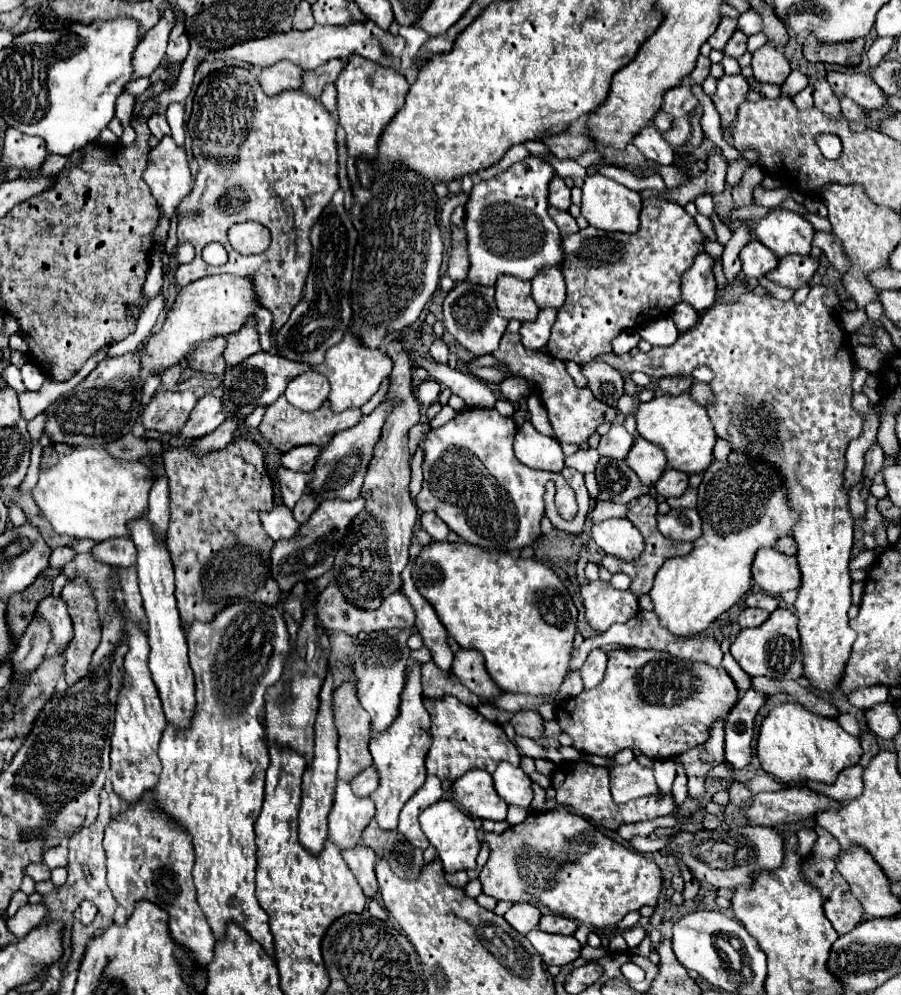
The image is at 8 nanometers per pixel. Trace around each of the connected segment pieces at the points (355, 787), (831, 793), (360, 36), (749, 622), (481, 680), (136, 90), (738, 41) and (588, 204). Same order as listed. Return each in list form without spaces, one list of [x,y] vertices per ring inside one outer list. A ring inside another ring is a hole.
[[[368,767],[364,771],[360,771],[352,781],[352,791],[356,791],[356,797],[368,797],[376,787],[378,787],[378,777],[374,767]]]
[[[854,765],[844,769],[834,785],[816,785],[816,783],[808,783],[808,787],[816,793],[822,793],[830,799],[836,801],[852,801],[856,797],[860,797],[860,793],[864,791],[864,783],[862,783],[862,773],[864,767],[862,765]]]
[[[372,21],[364,23],[352,23],[352,25],[342,25],[342,27],[324,27],[324,25],[314,25],[308,31],[288,31],[288,33],[274,33],[272,37],[262,37],[262,39],[252,39],[244,41],[240,45],[232,45],[222,51],[224,59],[234,59],[234,61],[244,61],[254,67],[270,67],[278,61],[292,61],[302,69],[316,69],[324,65],[330,59],[346,59],[348,55],[356,53],[362,55],[370,61],[376,61],[380,65],[388,65],[394,69],[400,69],[400,55],[404,49],[404,39],[394,37],[388,31],[376,27]]]
[[[744,609],[738,617],[738,623],[740,627],[756,627],[756,625],[762,625],[766,619],[770,617],[768,611],[762,611],[762,609]]]
[[[474,649],[458,651],[454,657],[452,671],[472,693],[476,693],[486,701],[494,701],[496,697],[502,695],[502,689],[494,685],[494,681],[490,679],[480,651],[474,651]]]
[[[148,77],[140,78],[135,81],[130,81],[125,86],[125,89],[133,94],[135,97],[143,93],[147,88],[151,86],[152,81]]]
[[[736,31],[732,37],[730,37],[730,41],[728,41],[728,45],[722,49],[722,53],[724,55],[728,55],[728,57],[734,57],[734,59],[738,59],[740,55],[744,55],[744,51],[746,51],[746,35],[744,33],[740,33],[740,31]]]
[[[588,175],[582,187],[582,215],[584,219],[602,231],[620,231],[620,233],[636,233],[640,225],[640,209],[642,195],[638,191],[630,191],[628,187],[604,177],[604,175]]]

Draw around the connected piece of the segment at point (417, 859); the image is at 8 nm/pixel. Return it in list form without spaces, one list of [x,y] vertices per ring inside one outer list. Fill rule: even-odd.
[[[372,821],[362,835],[362,845],[374,849],[376,857],[386,859],[390,869],[408,881],[416,879],[422,871],[422,851],[412,847],[398,831],[380,831]]]

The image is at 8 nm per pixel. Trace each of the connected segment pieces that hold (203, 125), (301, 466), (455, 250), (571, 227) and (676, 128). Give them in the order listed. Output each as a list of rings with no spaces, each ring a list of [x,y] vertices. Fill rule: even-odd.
[[[222,67],[198,85],[192,115],[188,121],[188,133],[192,137],[194,159],[200,167],[192,193],[184,197],[178,207],[178,241],[190,241],[196,249],[196,259],[176,269],[176,281],[180,283],[180,287],[192,283],[194,279],[216,273],[248,277],[260,305],[272,313],[272,331],[276,333],[276,329],[280,329],[280,325],[288,321],[292,309],[298,305],[304,293],[312,263],[310,229],[338,189],[336,129],[338,123],[330,117],[330,113],[304,91],[284,91],[276,97],[268,97],[260,89],[254,73],[242,67]],[[196,211],[200,211],[202,215],[192,219]],[[244,221],[258,221],[270,231],[272,243],[264,253],[244,257],[232,249],[228,241],[228,229]],[[212,241],[222,243],[228,251],[228,263],[222,267],[212,267],[202,261],[202,249]]]
[[[304,445],[304,447],[296,447],[296,449],[290,449],[290,451],[282,453],[280,463],[282,463],[286,469],[292,469],[292,471],[300,471],[300,473],[312,473],[318,453],[320,453],[320,451],[318,451],[318,447],[316,447],[316,445]]]
[[[452,227],[452,251],[448,261],[448,275],[452,281],[464,281],[468,273],[468,253],[466,253],[466,233],[460,227]]]
[[[548,207],[548,213],[554,219],[554,223],[560,227],[562,235],[570,235],[570,233],[576,233],[578,231],[578,225],[576,225],[576,221],[574,221],[574,217],[570,213],[560,211],[560,209],[554,209],[554,207]]]
[[[688,115],[686,117],[678,117],[672,121],[672,127],[662,133],[662,137],[676,149],[680,145],[686,143],[686,139],[690,137],[690,123],[688,123]]]

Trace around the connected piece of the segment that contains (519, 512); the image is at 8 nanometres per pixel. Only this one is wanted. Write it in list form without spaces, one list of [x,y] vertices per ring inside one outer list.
[[[472,409],[456,413],[446,425],[430,429],[422,441],[424,461],[424,485],[416,497],[416,505],[422,511],[434,511],[446,521],[446,525],[458,533],[464,541],[482,549],[512,551],[532,545],[540,537],[540,519],[544,517],[544,483],[567,483],[560,472],[538,471],[522,465],[512,451],[512,439],[516,435],[516,423],[512,417],[502,417],[496,409]]]

